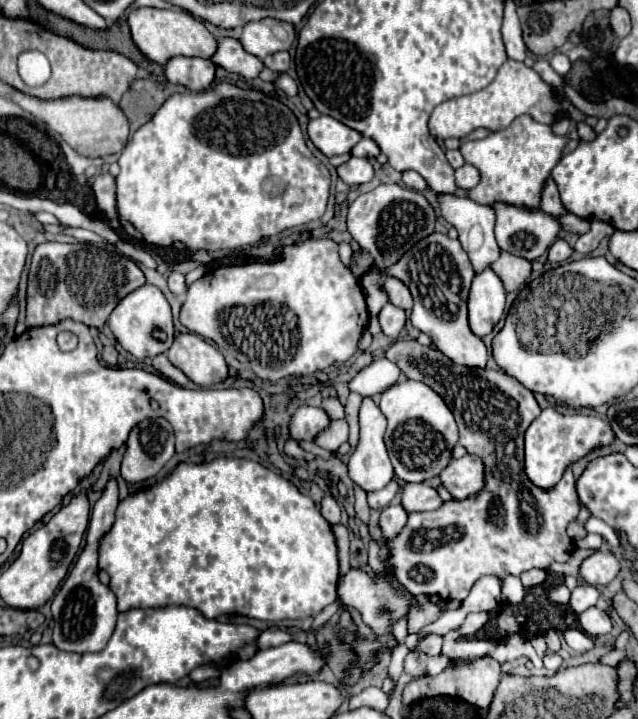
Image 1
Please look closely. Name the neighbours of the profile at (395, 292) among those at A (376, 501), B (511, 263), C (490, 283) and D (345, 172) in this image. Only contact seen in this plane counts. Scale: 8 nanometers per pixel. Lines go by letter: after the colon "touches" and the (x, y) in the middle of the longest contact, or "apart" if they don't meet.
A: apart
B: apart
C: apart
D: apart

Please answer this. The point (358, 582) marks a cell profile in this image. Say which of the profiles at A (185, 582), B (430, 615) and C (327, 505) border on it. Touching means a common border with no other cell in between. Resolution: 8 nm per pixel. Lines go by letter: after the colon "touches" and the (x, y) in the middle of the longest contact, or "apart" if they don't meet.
A: touches (336, 589)
B: touches (409, 604)
C: apart

